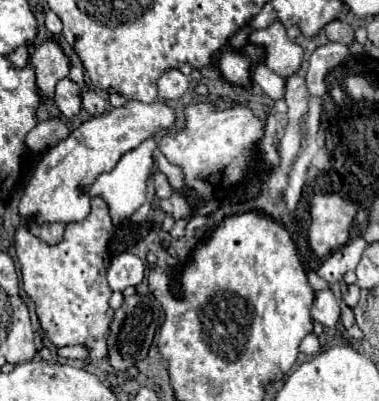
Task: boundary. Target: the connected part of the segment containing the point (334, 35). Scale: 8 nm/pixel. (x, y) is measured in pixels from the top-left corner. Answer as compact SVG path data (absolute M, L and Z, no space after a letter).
M333 20L325 26L325 34L329 40L333 42L339 42L339 44L345 44L345 46L351 46L353 40L355 40L355 34L353 34L353 28L343 22L343 20Z

